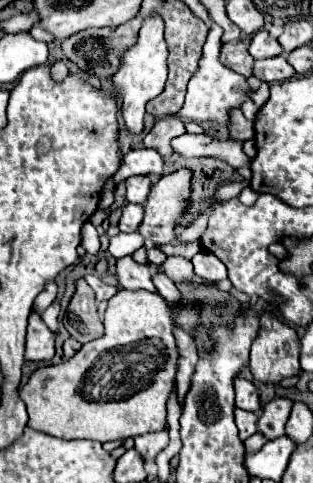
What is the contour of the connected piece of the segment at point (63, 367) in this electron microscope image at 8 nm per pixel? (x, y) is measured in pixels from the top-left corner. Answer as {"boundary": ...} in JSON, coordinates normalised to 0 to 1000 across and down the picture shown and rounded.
{"boundary":[[[380,600],[342,634],[342,650],[329,663],[335,692],[310,704],[291,704],[259,716],[259,725],[195,749],[163,758],[125,758],[93,791],[61,803],[61,820],[86,841],[93,874],[86,882],[157,903],[195,911],[284,907],[310,915],[361,915],[431,907],[476,894],[514,894],[534,882],[534,832],[546,824],[553,803],[565,803],[565,754],[572,754],[572,720],[553,696],[553,675],[604,687],[617,704],[629,704],[629,671],[642,663],[642,642],[629,629],[604,629],[597,621],[546,634],[521,613],[476,600]]]}

